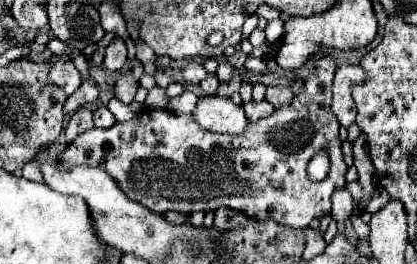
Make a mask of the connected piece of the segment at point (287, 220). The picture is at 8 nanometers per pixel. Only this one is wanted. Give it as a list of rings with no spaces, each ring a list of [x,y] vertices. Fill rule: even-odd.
[[[328,57],[318,59],[314,71],[310,71],[304,81],[302,91],[292,99],[290,105],[276,109],[270,117],[260,119],[258,123],[250,123],[246,135],[220,135],[202,129],[196,125],[192,115],[178,115],[168,109],[144,109],[132,121],[114,123],[108,129],[90,129],[74,137],[74,141],[60,155],[60,171],[70,171],[76,165],[92,165],[102,167],[116,185],[126,193],[128,199],[142,203],[154,213],[180,211],[216,211],[218,207],[230,207],[246,213],[254,219],[274,219],[284,223],[286,227],[304,229],[312,219],[320,219],[330,213],[330,197],[334,189],[346,185],[346,163],[342,159],[338,129],[340,123],[330,111],[332,101],[332,77],[336,73],[336,63]],[[316,153],[328,153],[330,171],[324,181],[312,183],[308,179],[306,167]]]

